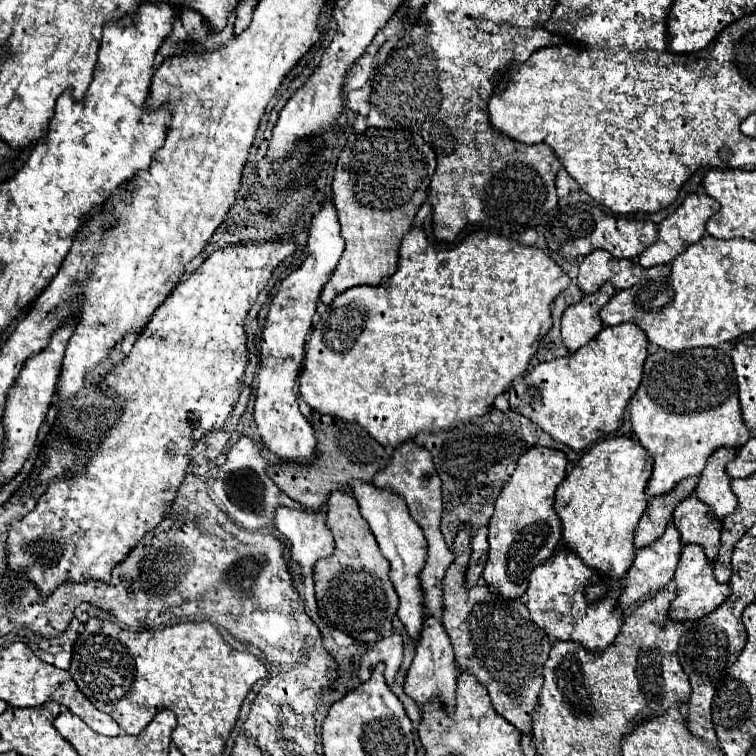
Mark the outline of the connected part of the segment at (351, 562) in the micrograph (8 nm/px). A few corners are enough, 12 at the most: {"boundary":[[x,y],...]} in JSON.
{"boundary":[[328,499],[320,615],[356,641],[392,631],[398,595],[356,499]]}

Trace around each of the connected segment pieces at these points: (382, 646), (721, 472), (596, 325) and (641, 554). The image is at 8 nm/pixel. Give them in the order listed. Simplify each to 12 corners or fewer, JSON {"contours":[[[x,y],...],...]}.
{"contours":[[[400,633],[380,639],[364,653],[358,669],[360,681],[368,681],[376,663],[384,661],[386,683],[404,657]],[[734,447],[716,449],[700,475],[696,495],[718,519],[736,509],[726,463]],[[612,283],[584,295],[562,315],[562,339],[574,353],[602,331],[600,309]],[[672,523],[638,549],[620,607],[664,589],[674,577],[680,533]]]}

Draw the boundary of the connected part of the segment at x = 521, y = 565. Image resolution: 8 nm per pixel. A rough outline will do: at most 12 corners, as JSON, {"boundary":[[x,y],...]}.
{"boundary":[[530,447],[494,505],[484,581],[522,597],[562,541],[568,461]]}

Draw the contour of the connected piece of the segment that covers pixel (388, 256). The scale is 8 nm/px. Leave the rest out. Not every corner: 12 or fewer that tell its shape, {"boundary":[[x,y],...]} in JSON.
{"boundary":[[364,129],[332,181],[346,249],[320,299],[380,285],[428,197],[436,153]]}

